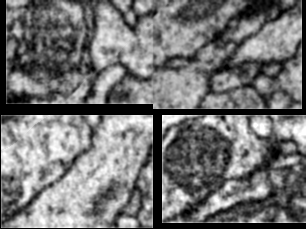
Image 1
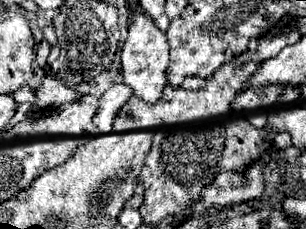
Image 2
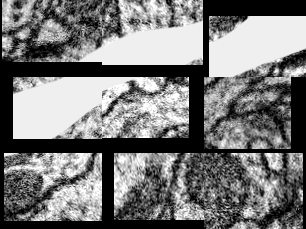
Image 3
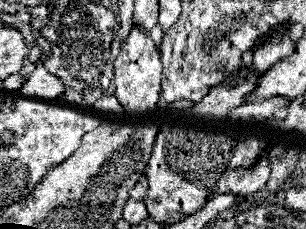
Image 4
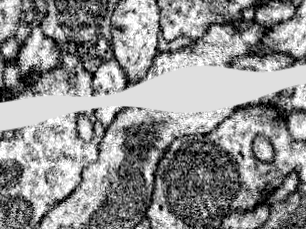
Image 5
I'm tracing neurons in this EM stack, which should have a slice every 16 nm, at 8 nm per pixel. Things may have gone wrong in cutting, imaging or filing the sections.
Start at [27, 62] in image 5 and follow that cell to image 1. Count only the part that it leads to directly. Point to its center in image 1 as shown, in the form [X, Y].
[19, 85]

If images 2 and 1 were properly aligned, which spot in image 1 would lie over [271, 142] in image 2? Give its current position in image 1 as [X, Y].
[277, 151]

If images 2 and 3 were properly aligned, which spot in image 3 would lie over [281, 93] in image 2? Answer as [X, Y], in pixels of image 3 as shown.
[279, 96]

